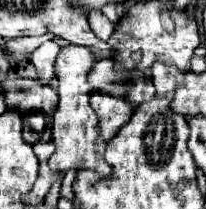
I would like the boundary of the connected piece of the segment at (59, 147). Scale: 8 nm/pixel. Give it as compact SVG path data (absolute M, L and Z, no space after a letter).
M67 45L57 55L55 63L55 77L57 77L57 93L59 93L59 105L57 113L53 117L53 143L55 153L49 159L49 167L53 171L69 171L69 169L91 169L97 171L97 165L103 161L105 155L105 141L99 135L97 129L97 115L89 105L91 87L87 83L87 73L95 63L95 55L87 47L79 45Z

